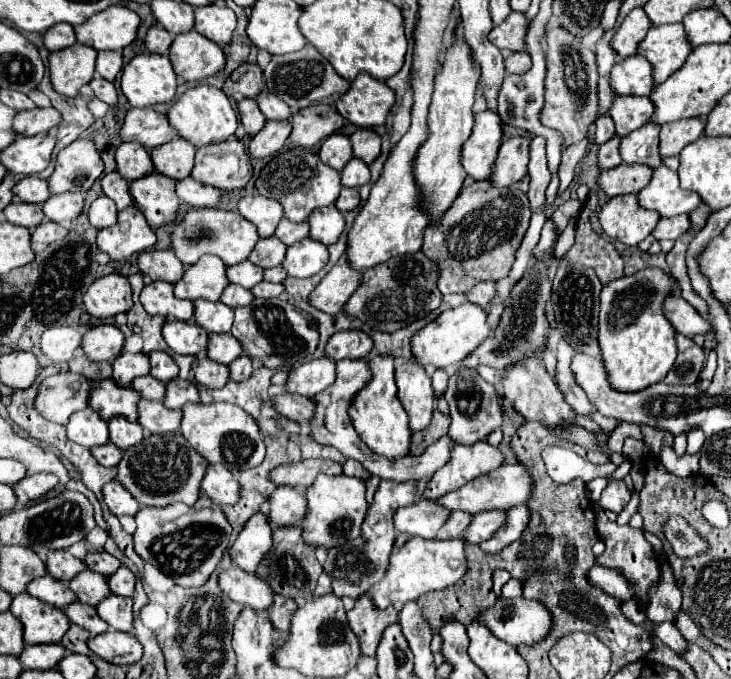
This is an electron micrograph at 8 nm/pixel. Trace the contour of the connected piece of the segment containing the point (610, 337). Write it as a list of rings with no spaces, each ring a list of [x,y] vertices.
[[[647,267],[633,275],[611,281],[601,291],[599,345],[611,387],[617,391],[641,391],[665,379],[677,357],[675,329],[665,317],[663,303],[673,295],[677,283],[663,269]]]

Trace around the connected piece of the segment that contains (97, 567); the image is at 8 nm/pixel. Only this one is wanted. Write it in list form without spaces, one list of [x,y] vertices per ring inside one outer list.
[[[107,551],[87,553],[85,563],[87,563],[89,569],[93,569],[93,571],[105,575],[105,577],[109,577],[111,573],[115,573],[115,571],[121,567],[121,561],[119,561],[117,557],[113,557],[113,555],[109,555]]]

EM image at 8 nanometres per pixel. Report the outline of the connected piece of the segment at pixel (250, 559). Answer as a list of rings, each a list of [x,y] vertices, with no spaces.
[[[259,511],[245,523],[243,531],[235,539],[231,547],[233,563],[239,565],[243,571],[251,573],[259,567],[261,559],[269,553],[271,545],[273,545],[271,523],[267,521],[267,515]]]

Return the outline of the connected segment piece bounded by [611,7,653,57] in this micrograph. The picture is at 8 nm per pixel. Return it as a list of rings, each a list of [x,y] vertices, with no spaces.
[[[635,7],[623,21],[623,25],[619,27],[619,31],[615,33],[611,45],[615,47],[615,51],[621,57],[629,57],[637,53],[639,43],[643,41],[643,37],[647,35],[647,31],[651,29],[651,19],[647,17],[647,13],[643,11],[643,7]]]

